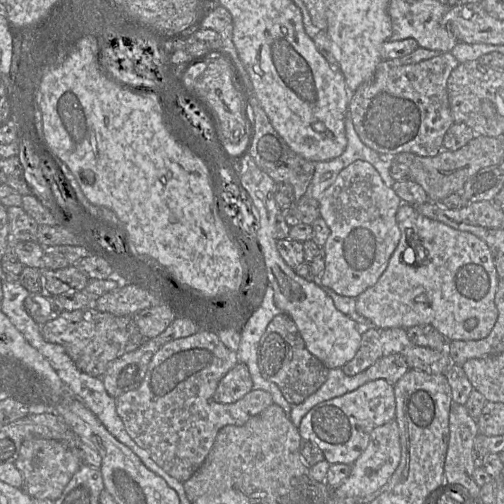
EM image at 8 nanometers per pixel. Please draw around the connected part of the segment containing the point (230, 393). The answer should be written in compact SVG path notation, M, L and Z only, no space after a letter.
M237 363L219 381L213 398L218 403L230 404L238 401L253 389L253 381L247 365Z

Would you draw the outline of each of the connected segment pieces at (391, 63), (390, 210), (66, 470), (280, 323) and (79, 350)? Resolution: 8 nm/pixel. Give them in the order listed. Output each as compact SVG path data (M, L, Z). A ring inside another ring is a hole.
M451 52L441 53L415 64L401 64L399 59L383 60L373 77L351 93L349 115L363 144L383 157L393 158L401 153L422 157L436 156L443 148L443 138L454 123L448 101L447 81L459 62Z
M357 160L340 171L334 183L324 192L319 203L320 215L330 229L329 237L324 245L326 262L320 281L341 296L357 298L376 284L398 246L401 231L397 224L396 214L402 200L392 187L388 187L383 182L378 171L370 163Z
M32 437L20 448L15 466L23 477L21 490L36 499L56 500L81 465L79 457L65 443L52 439Z
M285 313L268 324L258 346L258 364L264 379L273 382L291 405L302 403L327 380L329 369L307 348L293 319Z
M93 305L86 307L86 308L79 309L79 310L63 311L62 313L60 313L60 315L57 318L50 320L43 325L40 325L40 327L41 327L41 335L45 341L61 345L65 349L65 351L67 352L69 357L72 359L74 364L77 366L77 368L80 371L82 371L90 376L93 376L93 377L102 377L104 375L105 371L107 370L108 366L114 360L121 357L125 353L128 353L128 352L131 352L131 351L138 349L147 339L152 339L152 338L146 338L140 332L140 330L136 326L132 316L116 316L116 315L113 315L113 314L110 314L107 312L100 312L97 309L95 309L93 307Z

